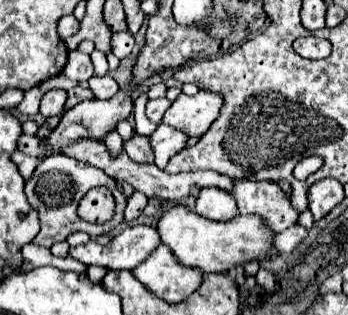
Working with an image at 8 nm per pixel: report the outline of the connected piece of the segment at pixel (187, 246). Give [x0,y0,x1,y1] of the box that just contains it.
[156,205,276,273]

